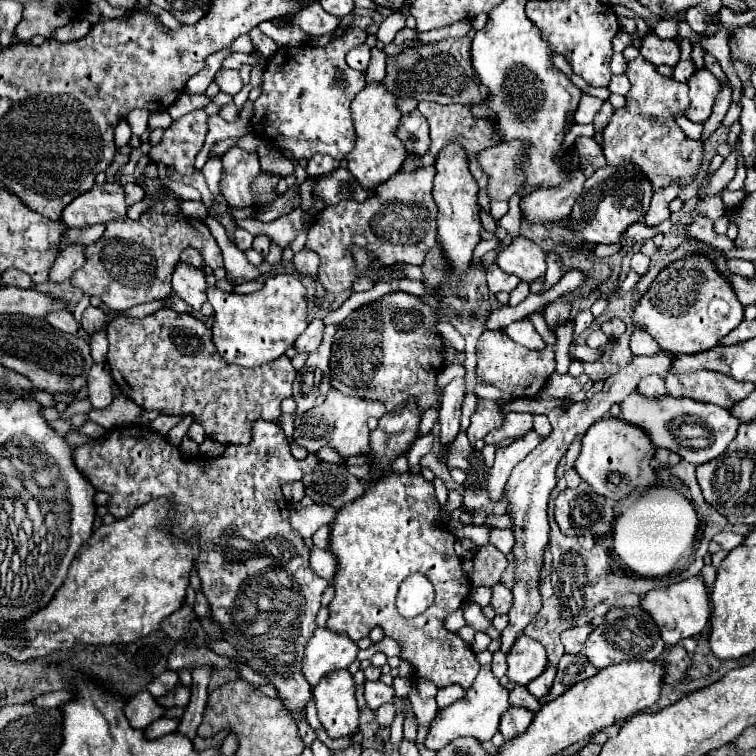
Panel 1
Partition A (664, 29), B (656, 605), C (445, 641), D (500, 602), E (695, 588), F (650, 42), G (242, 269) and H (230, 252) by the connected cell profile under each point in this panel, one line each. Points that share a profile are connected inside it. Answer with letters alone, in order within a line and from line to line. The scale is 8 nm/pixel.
A
B E
C
D
F
G H

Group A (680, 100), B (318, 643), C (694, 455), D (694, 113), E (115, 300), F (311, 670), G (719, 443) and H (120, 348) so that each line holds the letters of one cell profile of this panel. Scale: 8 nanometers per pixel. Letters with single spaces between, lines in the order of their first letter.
A
B F
C G
D
E
H

